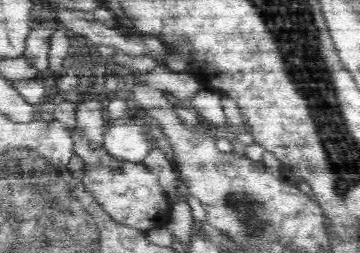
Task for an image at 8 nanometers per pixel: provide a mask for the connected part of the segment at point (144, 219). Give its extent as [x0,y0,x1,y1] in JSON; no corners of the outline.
[73,96,172,233]

